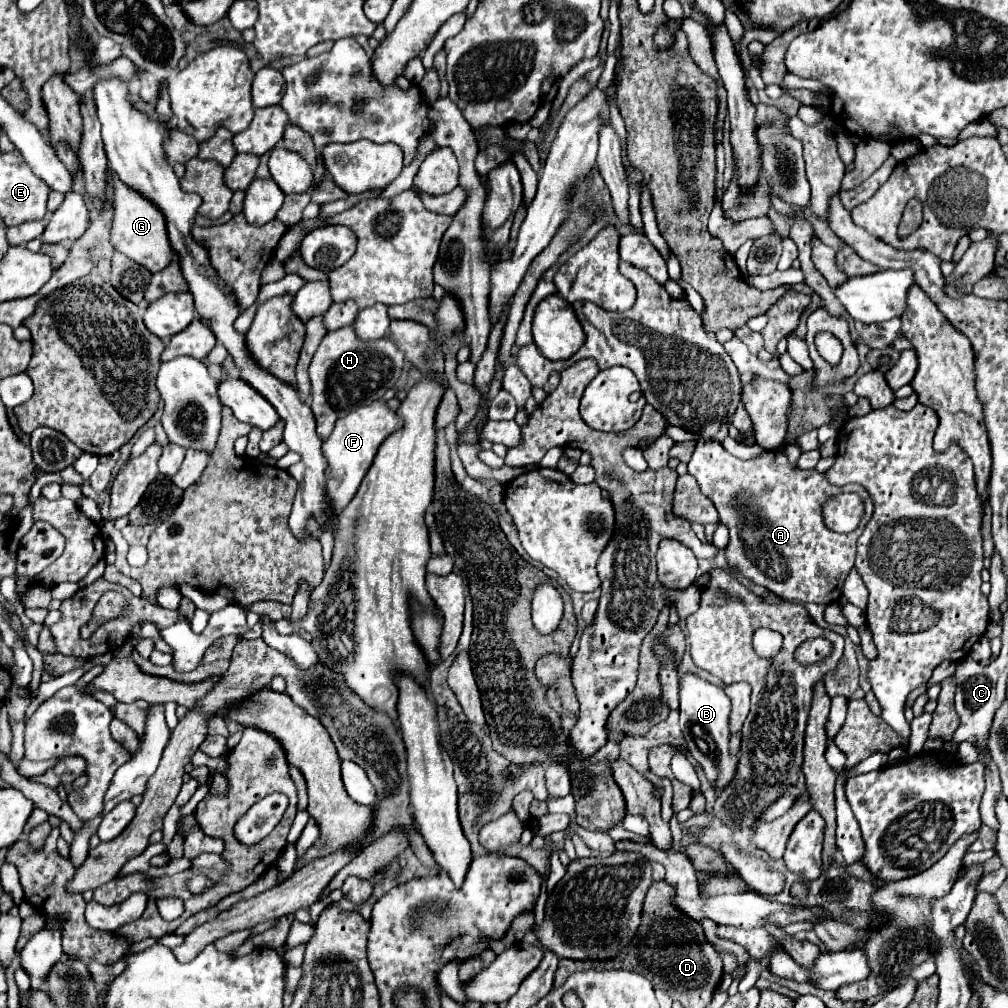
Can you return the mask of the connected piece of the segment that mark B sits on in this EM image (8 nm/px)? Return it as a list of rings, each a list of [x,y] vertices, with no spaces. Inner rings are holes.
[[[686,672],[680,680],[680,728],[686,740],[686,748],[690,750],[692,758],[702,766],[708,780],[714,784],[714,790],[724,788],[734,776],[738,758],[728,754],[728,712],[730,700],[720,686],[714,686],[708,680],[698,678],[692,672]]]

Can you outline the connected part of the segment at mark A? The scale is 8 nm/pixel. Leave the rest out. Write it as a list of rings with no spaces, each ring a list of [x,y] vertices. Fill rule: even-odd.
[[[698,442],[696,450],[692,454],[692,460],[688,462],[688,472],[698,480],[702,492],[714,502],[714,506],[720,512],[720,522],[724,522],[730,530],[730,544],[726,546],[726,562],[728,570],[736,570],[748,580],[754,580],[754,584],[760,584],[774,592],[776,596],[798,602],[798,604],[834,604],[842,598],[842,586],[848,576],[848,572],[854,566],[856,556],[856,540],[860,532],[864,530],[866,522],[872,516],[872,500],[864,488],[858,484],[846,484],[842,488],[830,486],[822,474],[816,470],[794,470],[790,468],[786,456],[782,450],[770,450],[754,460],[740,460],[732,456],[720,442]],[[844,492],[856,492],[864,502],[864,516],[860,520],[860,526],[854,532],[840,534],[830,530],[824,524],[822,506],[826,500],[844,494]]]

